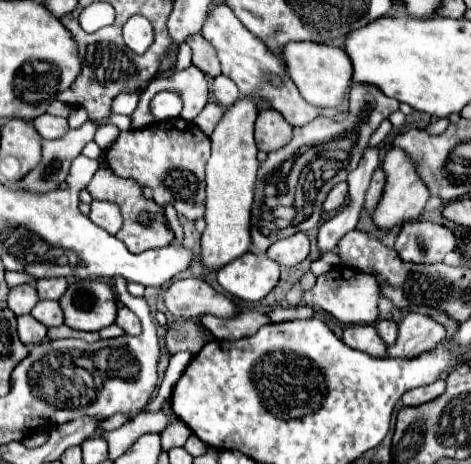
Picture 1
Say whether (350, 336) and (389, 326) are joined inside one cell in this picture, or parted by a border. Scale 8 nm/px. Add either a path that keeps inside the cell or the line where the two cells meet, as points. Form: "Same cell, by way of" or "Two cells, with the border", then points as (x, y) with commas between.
Two cells, with the border (375, 324), (378, 333), (381, 335), (382, 341), (385, 341), (385, 344), (387, 344), (388, 347)

